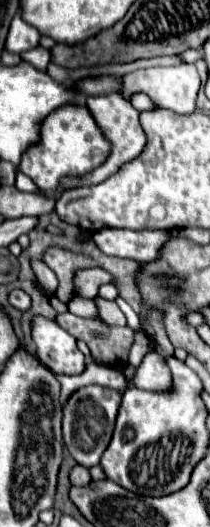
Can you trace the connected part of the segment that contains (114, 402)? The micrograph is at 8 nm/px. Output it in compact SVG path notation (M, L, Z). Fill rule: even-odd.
M102 385L80 387L78 391L74 391L68 397L68 401L64 405L62 431L64 431L64 445L70 451L70 455L76 459L76 463L80 463L84 467L92 467L92 465L100 463L100 457L106 451L112 431L114 431L116 415L118 415L120 403L122 403L120 399L122 399L120 391L102 387Z

